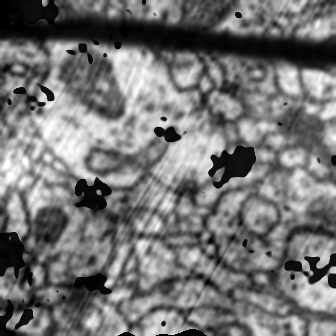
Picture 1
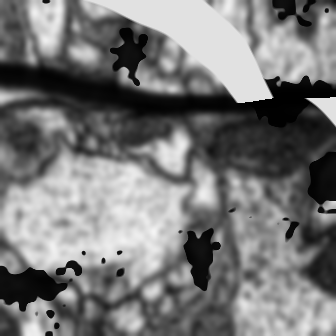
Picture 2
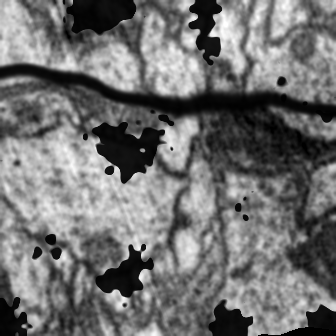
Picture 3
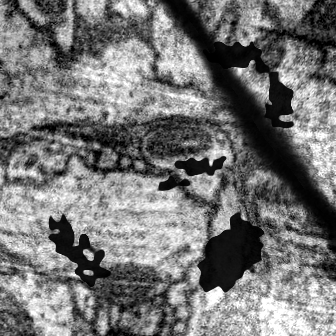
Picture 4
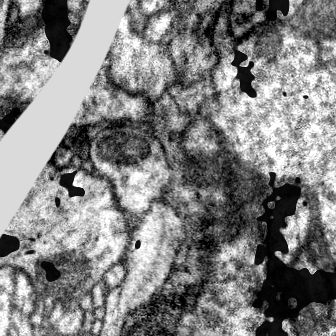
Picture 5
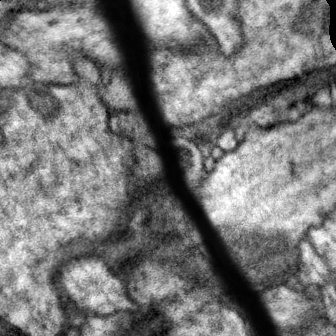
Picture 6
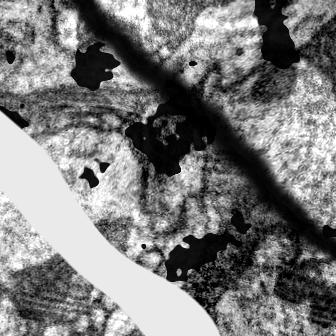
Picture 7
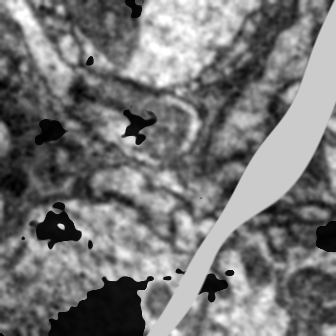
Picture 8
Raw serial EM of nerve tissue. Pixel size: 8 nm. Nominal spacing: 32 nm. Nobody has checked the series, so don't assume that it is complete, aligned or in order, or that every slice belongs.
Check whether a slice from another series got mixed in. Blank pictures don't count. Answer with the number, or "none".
1

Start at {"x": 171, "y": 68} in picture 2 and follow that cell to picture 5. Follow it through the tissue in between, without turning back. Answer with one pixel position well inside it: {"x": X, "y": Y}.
{"x": 158, "y": 25}

